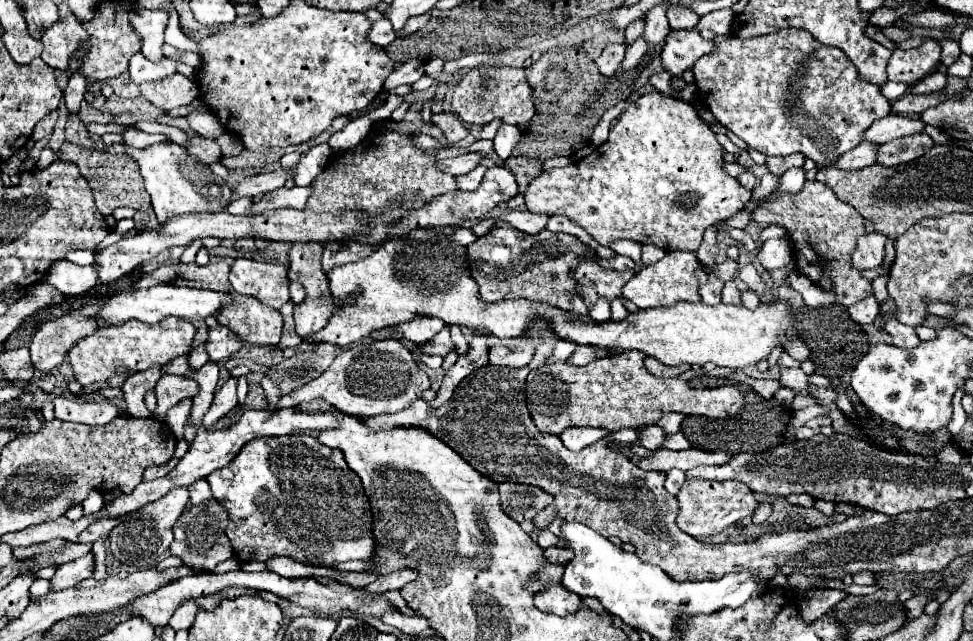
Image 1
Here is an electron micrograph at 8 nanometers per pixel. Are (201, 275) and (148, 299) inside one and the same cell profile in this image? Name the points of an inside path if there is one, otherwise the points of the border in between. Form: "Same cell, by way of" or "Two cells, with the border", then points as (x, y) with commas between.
Two cells, with the border (132, 289), (148, 289), (152, 286), (169, 284), (177, 287), (198, 288), (199, 290), (211, 290), (214, 292), (232, 292)

